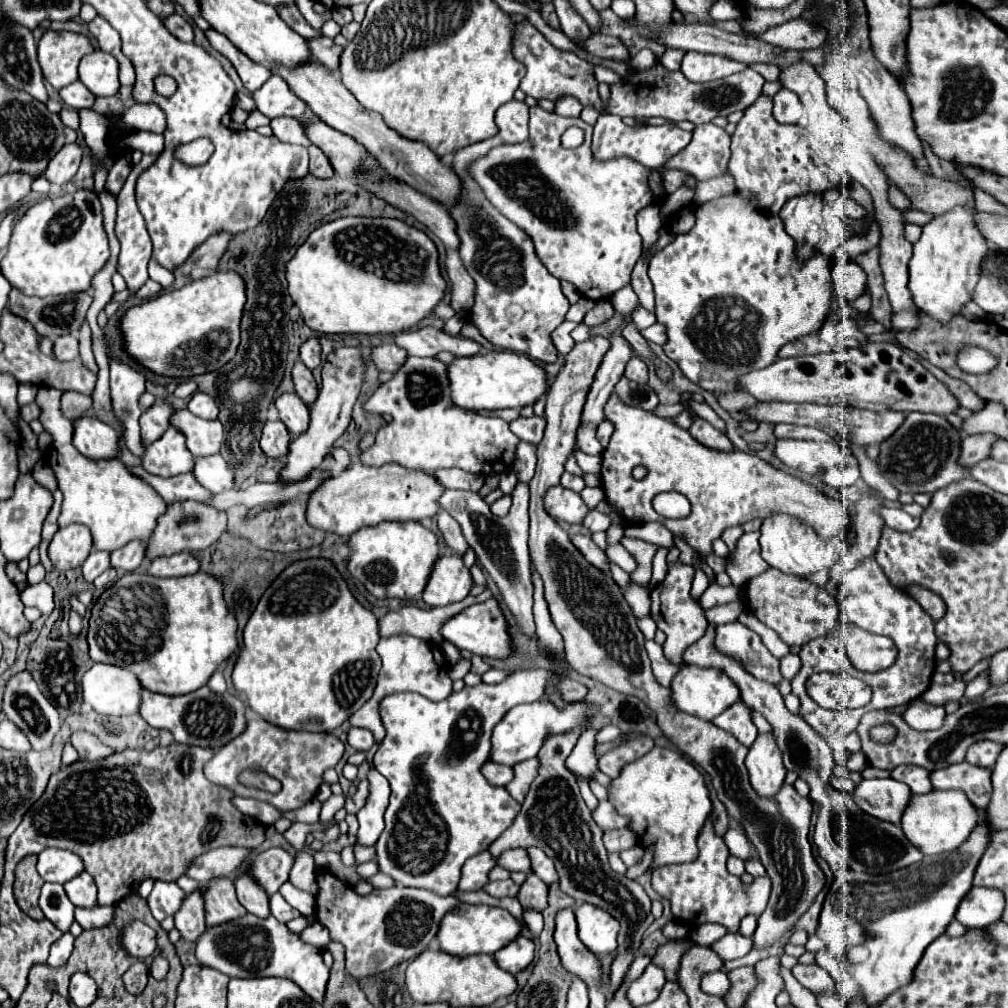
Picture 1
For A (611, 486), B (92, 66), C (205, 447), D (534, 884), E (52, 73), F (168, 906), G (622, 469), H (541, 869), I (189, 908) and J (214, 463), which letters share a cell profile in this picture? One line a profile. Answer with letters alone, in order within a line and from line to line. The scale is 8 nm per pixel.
A G
B
C
D
E
F
H
I
J

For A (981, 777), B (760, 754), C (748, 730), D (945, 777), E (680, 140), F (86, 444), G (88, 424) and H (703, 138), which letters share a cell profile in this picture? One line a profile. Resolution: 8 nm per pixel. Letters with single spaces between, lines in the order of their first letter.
A D
B
C
E
F G
H

